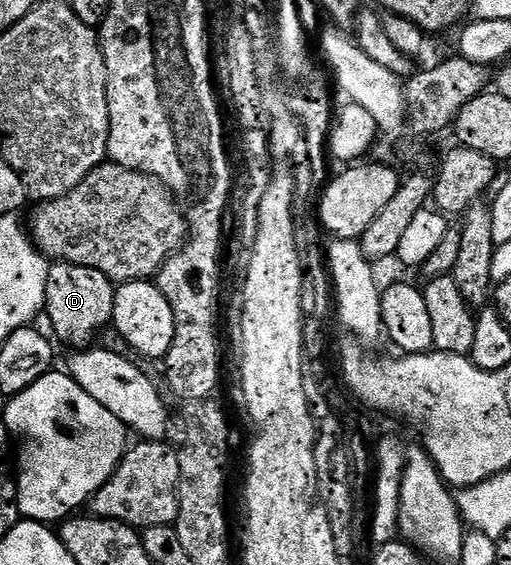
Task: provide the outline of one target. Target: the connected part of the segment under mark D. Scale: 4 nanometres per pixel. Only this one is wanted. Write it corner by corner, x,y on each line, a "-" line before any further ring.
58,262
53,265
50,269
50,290
48,293
48,316
50,312
50,320
54,323
54,328
67,340
70,344
82,344
78,346
86,346
91,343
90,339
97,334
101,328
106,328
110,324
110,319
113,321
116,316
116,284
115,281
111,280
110,277
106,276
100,270
95,268
89,268
88,266
80,266
79,264
68,264
65,262

